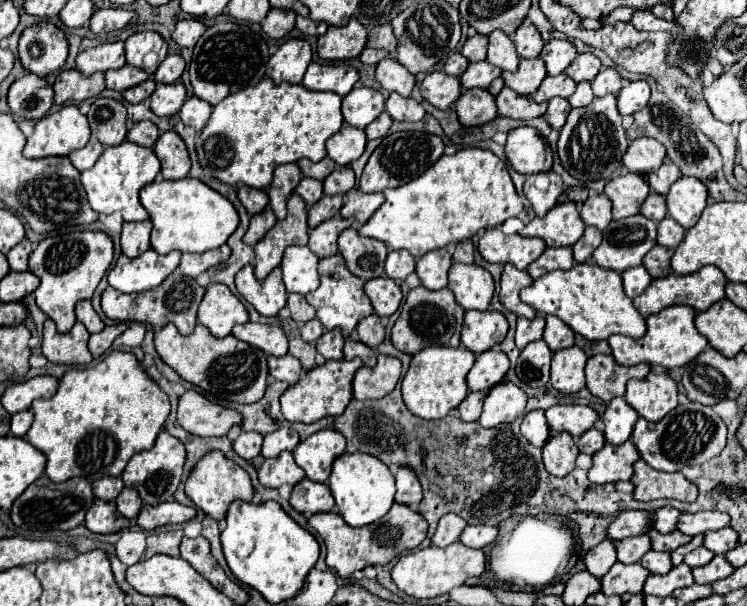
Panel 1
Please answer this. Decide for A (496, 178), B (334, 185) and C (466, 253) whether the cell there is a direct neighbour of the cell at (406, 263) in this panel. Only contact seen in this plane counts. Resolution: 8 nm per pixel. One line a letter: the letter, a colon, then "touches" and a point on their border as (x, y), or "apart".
A: touches (405, 250)
B: apart
C: apart

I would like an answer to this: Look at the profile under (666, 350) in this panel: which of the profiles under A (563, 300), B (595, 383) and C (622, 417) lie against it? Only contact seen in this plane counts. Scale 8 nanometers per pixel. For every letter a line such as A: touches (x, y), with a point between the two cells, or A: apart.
A: touches (629, 335)
B: touches (629, 365)
C: apart

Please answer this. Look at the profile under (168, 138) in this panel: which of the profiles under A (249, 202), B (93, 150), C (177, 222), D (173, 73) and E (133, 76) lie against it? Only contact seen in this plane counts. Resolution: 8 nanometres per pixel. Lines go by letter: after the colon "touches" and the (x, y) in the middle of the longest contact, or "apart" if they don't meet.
A: apart
B: apart
C: touches (173, 179)
D: apart
E: apart

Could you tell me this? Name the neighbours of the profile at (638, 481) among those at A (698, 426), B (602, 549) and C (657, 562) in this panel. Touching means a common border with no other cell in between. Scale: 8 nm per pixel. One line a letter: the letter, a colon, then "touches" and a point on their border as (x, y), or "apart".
A: touches (658, 469)
B: apart
C: apart

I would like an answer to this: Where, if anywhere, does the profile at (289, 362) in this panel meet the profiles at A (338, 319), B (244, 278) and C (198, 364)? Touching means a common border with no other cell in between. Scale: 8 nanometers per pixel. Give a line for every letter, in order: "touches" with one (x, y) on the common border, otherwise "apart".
A: apart
B: apart
C: touches (267, 364)

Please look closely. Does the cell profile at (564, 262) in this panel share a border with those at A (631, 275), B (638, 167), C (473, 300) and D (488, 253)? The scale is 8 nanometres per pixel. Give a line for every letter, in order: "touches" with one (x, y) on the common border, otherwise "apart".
A: apart
B: apart
C: apart
D: touches (536, 258)

